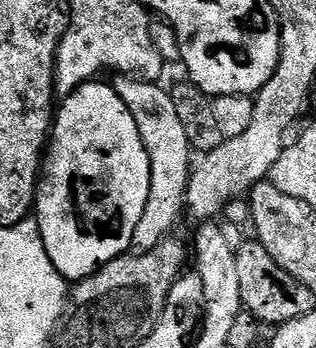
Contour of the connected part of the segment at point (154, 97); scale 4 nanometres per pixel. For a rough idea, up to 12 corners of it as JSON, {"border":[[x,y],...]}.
{"border":[[119,77],[149,153],[149,201],[131,242],[156,247],[185,215],[191,142],[170,90]]}

